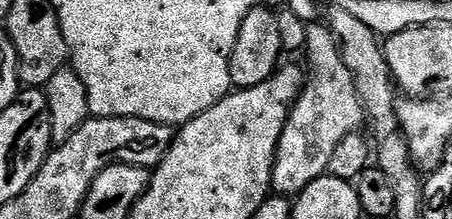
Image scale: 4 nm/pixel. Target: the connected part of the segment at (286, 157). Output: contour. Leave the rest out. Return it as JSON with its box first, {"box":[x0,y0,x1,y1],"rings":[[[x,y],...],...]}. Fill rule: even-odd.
{"box":[272,24,365,196],"rings":[[[313,24],[309,26],[303,57],[309,61],[307,77],[301,87],[301,95],[293,103],[293,110],[289,113],[289,119],[283,128],[283,136],[279,140],[273,161],[272,189],[281,196],[301,194],[303,188],[307,188],[307,184],[311,184],[316,178],[322,177],[329,169],[331,152],[335,152],[339,140],[343,140],[343,136],[358,133],[365,122],[365,113],[361,107],[359,96],[355,92],[353,77],[347,68],[347,64],[343,64],[341,49],[337,47],[337,38],[334,37],[328,25]]]}

